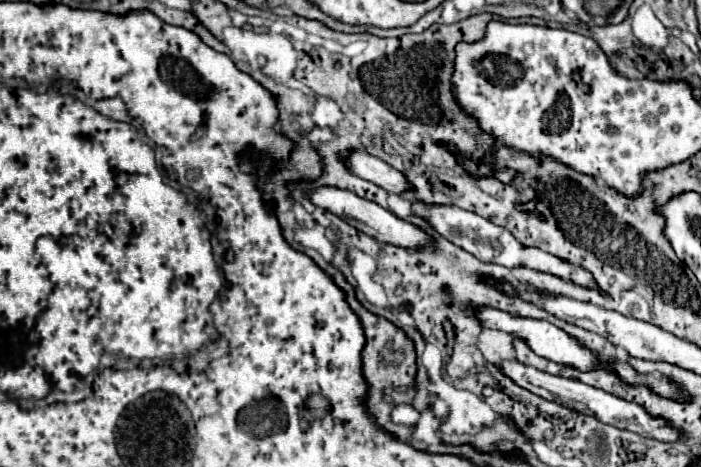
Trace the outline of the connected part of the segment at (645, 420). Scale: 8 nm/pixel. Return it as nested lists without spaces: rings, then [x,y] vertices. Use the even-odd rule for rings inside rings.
[[[504,360],[500,364],[496,364],[502,374],[506,374],[510,380],[514,380],[518,386],[546,398],[546,400],[552,400],[552,402],[558,402],[570,410],[576,410],[580,414],[588,414],[588,416],[594,416],[610,426],[616,426],[616,428],[624,428],[624,430],[630,430],[630,432],[636,432],[640,436],[646,436],[646,438],[656,438],[656,440],[662,440],[662,442],[674,442],[680,438],[680,432],[672,426],[668,426],[666,420],[662,418],[652,418],[642,406],[634,404],[634,402],[626,402],[614,394],[608,394],[604,390],[598,390],[598,388],[592,388],[588,384],[582,384],[578,380],[568,380],[568,378],[562,378],[562,376],[552,376],[552,374],[546,374],[546,372],[540,372],[536,370],[534,366],[526,366],[526,364],[520,364],[518,360]]]

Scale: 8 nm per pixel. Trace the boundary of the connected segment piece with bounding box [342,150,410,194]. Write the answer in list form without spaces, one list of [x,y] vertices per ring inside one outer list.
[[[352,150],[346,158],[342,158],[342,162],[348,166],[348,170],[352,174],[374,182],[374,184],[382,186],[388,192],[400,194],[400,192],[410,188],[406,178],[398,170],[394,170],[384,160],[368,154],[366,150]]]

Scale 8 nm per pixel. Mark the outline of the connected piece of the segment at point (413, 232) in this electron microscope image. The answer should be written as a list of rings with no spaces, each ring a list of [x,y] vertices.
[[[320,186],[320,188],[314,188],[308,194],[308,198],[310,198],[310,202],[314,206],[336,214],[338,218],[342,218],[344,222],[348,222],[356,230],[360,230],[360,232],[364,232],[364,234],[380,240],[380,242],[388,242],[388,244],[394,244],[394,246],[404,246],[404,248],[420,248],[420,246],[426,246],[426,242],[430,240],[428,234],[424,234],[414,224],[408,224],[408,222],[396,218],[390,210],[378,206],[376,202],[360,198],[354,192],[348,192],[348,190],[342,190],[342,188],[334,188],[334,186]]]

